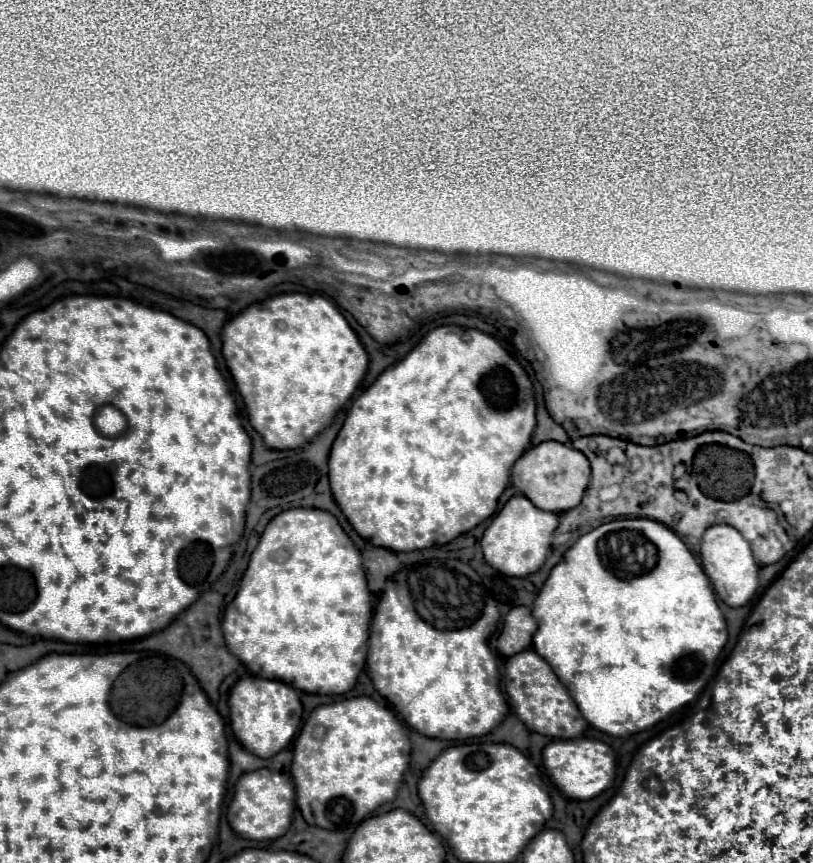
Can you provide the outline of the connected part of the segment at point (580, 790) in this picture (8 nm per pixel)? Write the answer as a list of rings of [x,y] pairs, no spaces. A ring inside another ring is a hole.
[[[579,737],[554,739],[542,751],[542,763],[556,787],[570,799],[588,801],[606,791],[614,781],[614,751],[598,739]]]

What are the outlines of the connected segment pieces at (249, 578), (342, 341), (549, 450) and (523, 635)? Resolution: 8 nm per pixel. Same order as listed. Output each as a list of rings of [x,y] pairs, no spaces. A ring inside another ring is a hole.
[[[288,509],[280,515],[276,515],[268,527],[264,529],[258,547],[250,555],[248,569],[240,581],[240,589],[234,597],[234,601],[228,605],[224,611],[224,621],[222,621],[222,631],[228,649],[258,677],[264,679],[280,679],[282,683],[288,683],[294,689],[306,691],[306,693],[320,693],[320,695],[340,695],[346,693],[354,687],[364,661],[366,661],[366,647],[368,647],[368,631],[370,631],[370,619],[372,619],[372,601],[370,601],[370,591],[366,585],[366,573],[362,569],[362,557],[360,551],[354,547],[352,539],[342,531],[338,525],[336,517],[328,511],[322,509]]]
[[[282,293],[251,304],[224,325],[222,353],[246,403],[250,425],[262,435],[266,447],[280,451],[298,449],[324,431],[353,397],[368,369],[368,355],[344,315],[316,294]]]
[[[544,441],[528,449],[512,467],[514,487],[532,503],[536,503],[536,507],[552,513],[574,509],[582,501],[588,481],[590,481],[590,463],[586,455],[558,441]]]
[[[514,607],[504,619],[504,627],[498,637],[496,649],[506,657],[528,649],[532,645],[532,635],[536,627],[538,625],[528,607]]]

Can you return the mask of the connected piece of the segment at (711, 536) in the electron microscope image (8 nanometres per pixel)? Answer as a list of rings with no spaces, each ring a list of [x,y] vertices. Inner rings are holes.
[[[712,525],[702,535],[702,567],[704,573],[710,577],[718,597],[730,605],[730,607],[742,607],[746,605],[756,589],[758,589],[758,569],[760,565],[754,561],[748,541],[730,525]]]

